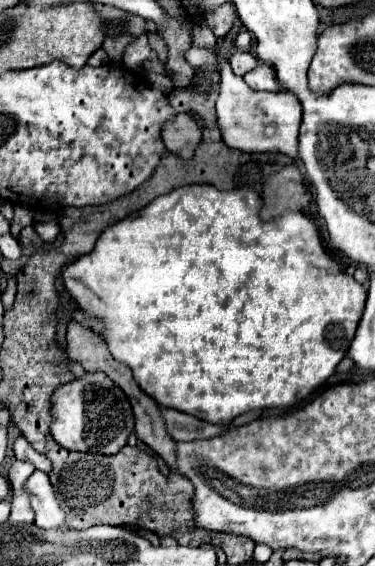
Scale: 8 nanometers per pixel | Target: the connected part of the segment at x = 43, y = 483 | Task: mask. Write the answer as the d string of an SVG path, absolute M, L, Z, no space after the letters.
M35 470L31 474L31 478L27 480L25 488L31 496L31 506L35 510L35 526L37 528L41 528L41 530L61 530L61 532L71 530L67 520L65 520L65 512L57 502L57 496L51 488L47 474L41 474L39 470Z

